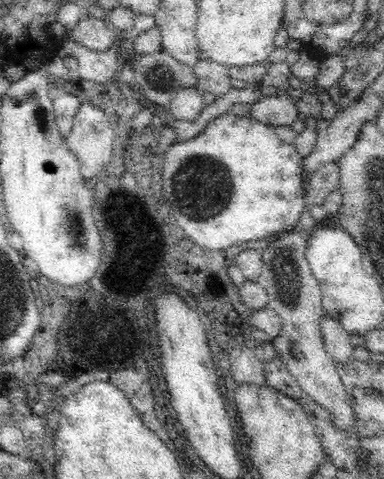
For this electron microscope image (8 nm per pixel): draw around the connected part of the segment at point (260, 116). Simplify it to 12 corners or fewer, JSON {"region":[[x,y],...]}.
{"region":[[285,92],[260,96],[251,103],[258,122],[288,126],[298,107]]}

